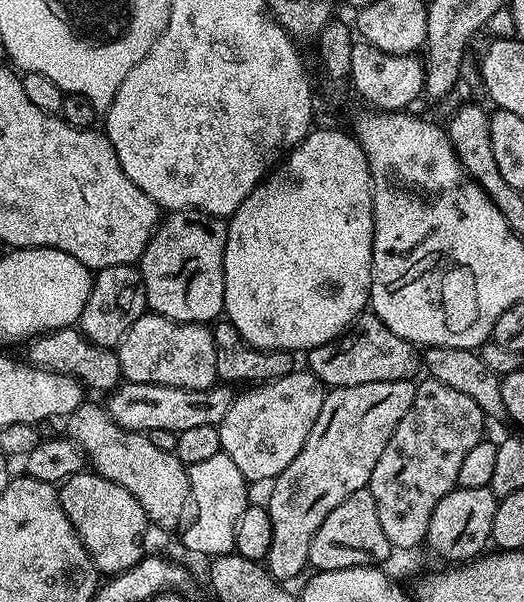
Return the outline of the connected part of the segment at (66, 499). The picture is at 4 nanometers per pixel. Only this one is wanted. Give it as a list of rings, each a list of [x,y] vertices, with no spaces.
[[[83,471],[69,477],[61,486],[62,506],[88,551],[94,568],[102,575],[117,575],[131,569],[142,560],[142,540],[146,537],[148,522],[144,507],[124,487],[104,479],[93,471]]]

